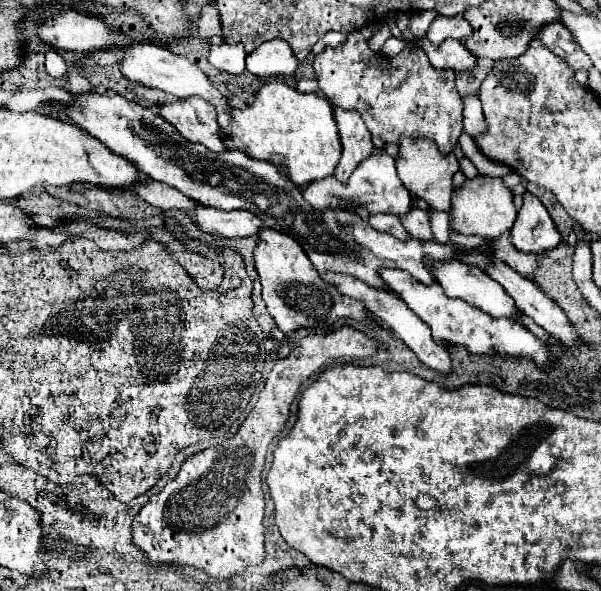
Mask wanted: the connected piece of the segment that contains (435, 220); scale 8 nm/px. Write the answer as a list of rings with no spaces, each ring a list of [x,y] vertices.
[[[434,211],[430,217],[432,223],[432,231],[434,231],[434,241],[438,243],[448,243],[448,213],[440,213]]]

